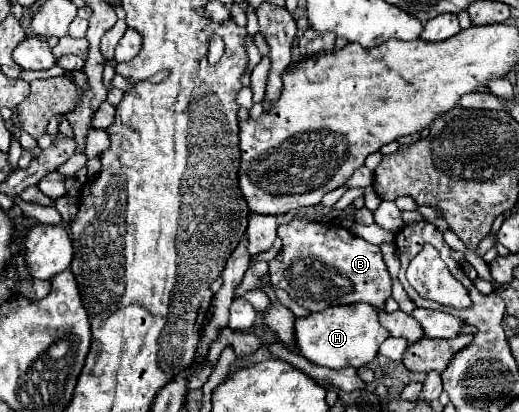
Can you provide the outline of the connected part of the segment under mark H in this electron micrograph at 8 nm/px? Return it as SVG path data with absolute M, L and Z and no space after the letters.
M367 303L335 305L307 317L295 319L295 347L301 357L315 365L339 369L339 367L361 367L375 359L379 345L389 337L377 321L377 313Z

